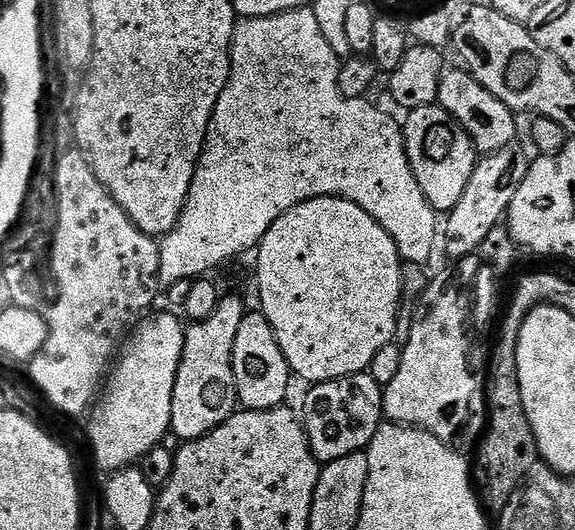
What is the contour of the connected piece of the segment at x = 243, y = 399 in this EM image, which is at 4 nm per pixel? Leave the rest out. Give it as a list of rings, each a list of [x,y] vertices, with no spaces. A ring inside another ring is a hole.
[[[259,312],[245,313],[242,325],[238,328],[238,337],[234,339],[234,380],[236,381],[236,397],[239,405],[246,410],[273,410],[276,406],[285,405],[284,397],[288,394],[288,385],[294,382],[294,375],[278,340],[274,336],[274,328],[270,328],[270,320]]]

